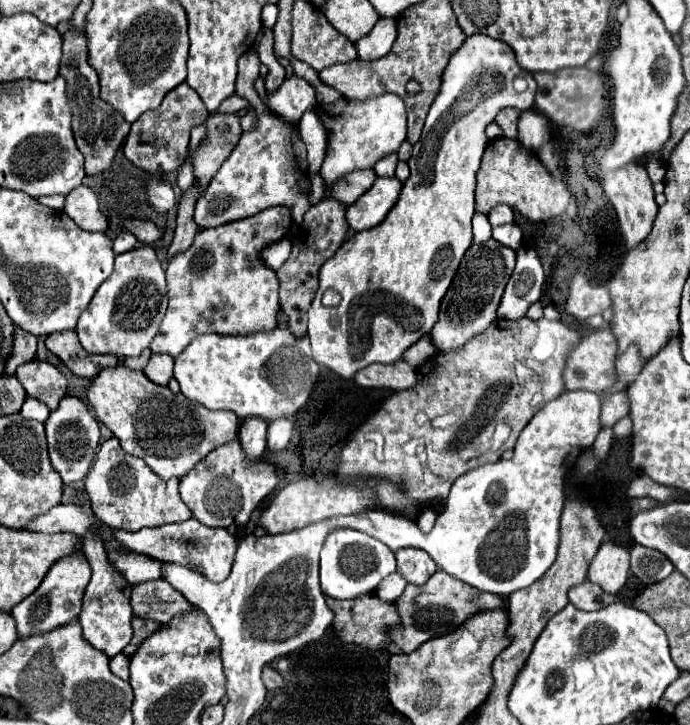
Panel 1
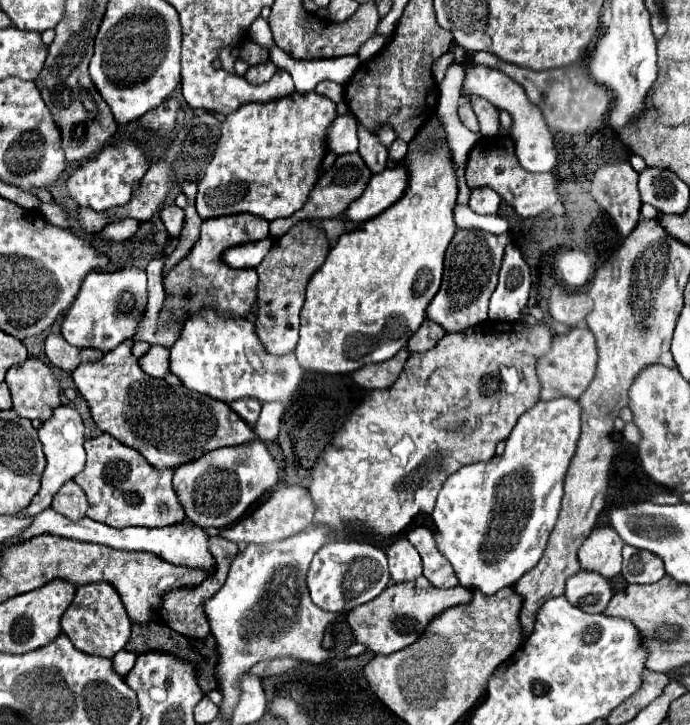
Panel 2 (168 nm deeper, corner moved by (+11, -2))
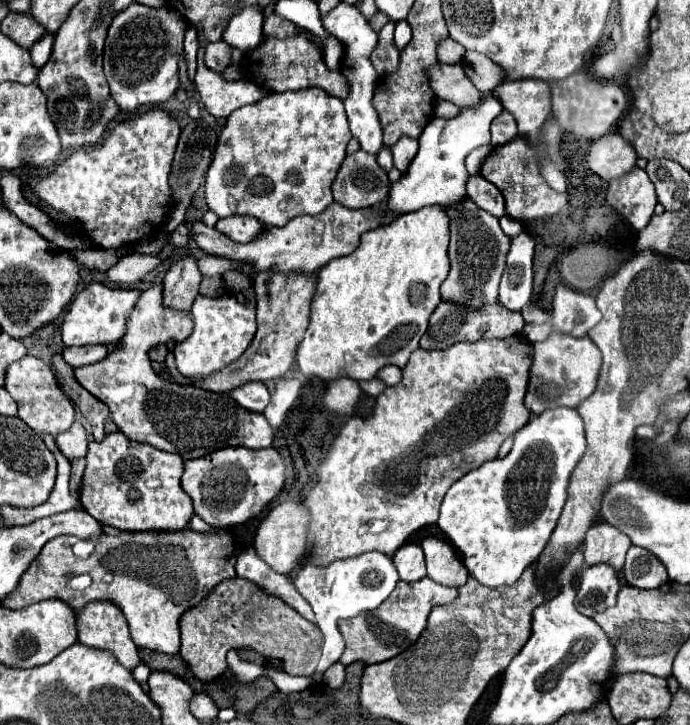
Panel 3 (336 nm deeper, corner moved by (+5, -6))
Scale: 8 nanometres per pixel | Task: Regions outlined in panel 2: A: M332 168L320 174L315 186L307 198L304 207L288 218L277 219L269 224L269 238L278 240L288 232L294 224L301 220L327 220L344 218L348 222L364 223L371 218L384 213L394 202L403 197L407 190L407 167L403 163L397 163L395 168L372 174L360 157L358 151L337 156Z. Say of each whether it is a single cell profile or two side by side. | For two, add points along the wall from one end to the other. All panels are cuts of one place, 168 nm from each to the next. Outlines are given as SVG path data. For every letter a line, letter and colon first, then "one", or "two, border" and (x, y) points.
A: two, border (373, 174), (369, 178), (363, 192), (345, 208), (342, 213), (343, 217)

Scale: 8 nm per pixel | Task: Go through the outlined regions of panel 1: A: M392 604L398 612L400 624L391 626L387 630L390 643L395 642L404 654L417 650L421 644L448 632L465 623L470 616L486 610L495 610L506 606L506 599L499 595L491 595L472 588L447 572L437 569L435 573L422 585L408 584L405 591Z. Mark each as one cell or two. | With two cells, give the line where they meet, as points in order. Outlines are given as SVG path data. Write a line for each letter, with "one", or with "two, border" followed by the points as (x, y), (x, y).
A: one

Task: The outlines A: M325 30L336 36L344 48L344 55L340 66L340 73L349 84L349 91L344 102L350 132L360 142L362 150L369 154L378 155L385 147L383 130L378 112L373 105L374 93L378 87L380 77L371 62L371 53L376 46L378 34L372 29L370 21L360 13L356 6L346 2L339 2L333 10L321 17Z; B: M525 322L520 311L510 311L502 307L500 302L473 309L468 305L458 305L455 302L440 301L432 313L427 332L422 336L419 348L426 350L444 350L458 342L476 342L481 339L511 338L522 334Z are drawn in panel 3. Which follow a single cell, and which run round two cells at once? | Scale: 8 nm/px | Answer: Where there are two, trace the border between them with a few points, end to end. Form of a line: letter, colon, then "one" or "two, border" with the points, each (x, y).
A: one
B: one

